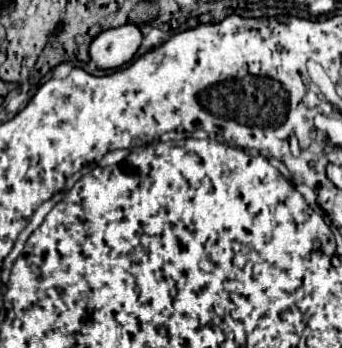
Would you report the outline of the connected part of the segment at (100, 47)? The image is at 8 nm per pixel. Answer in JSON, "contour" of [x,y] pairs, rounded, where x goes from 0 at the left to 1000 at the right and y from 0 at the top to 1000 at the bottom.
{"contour":[[[360,69],[348,80],[301,86],[266,121],[266,172],[295,195],[348,195],[395,161],[401,138],[412,132],[418,98],[401,69]]]}

